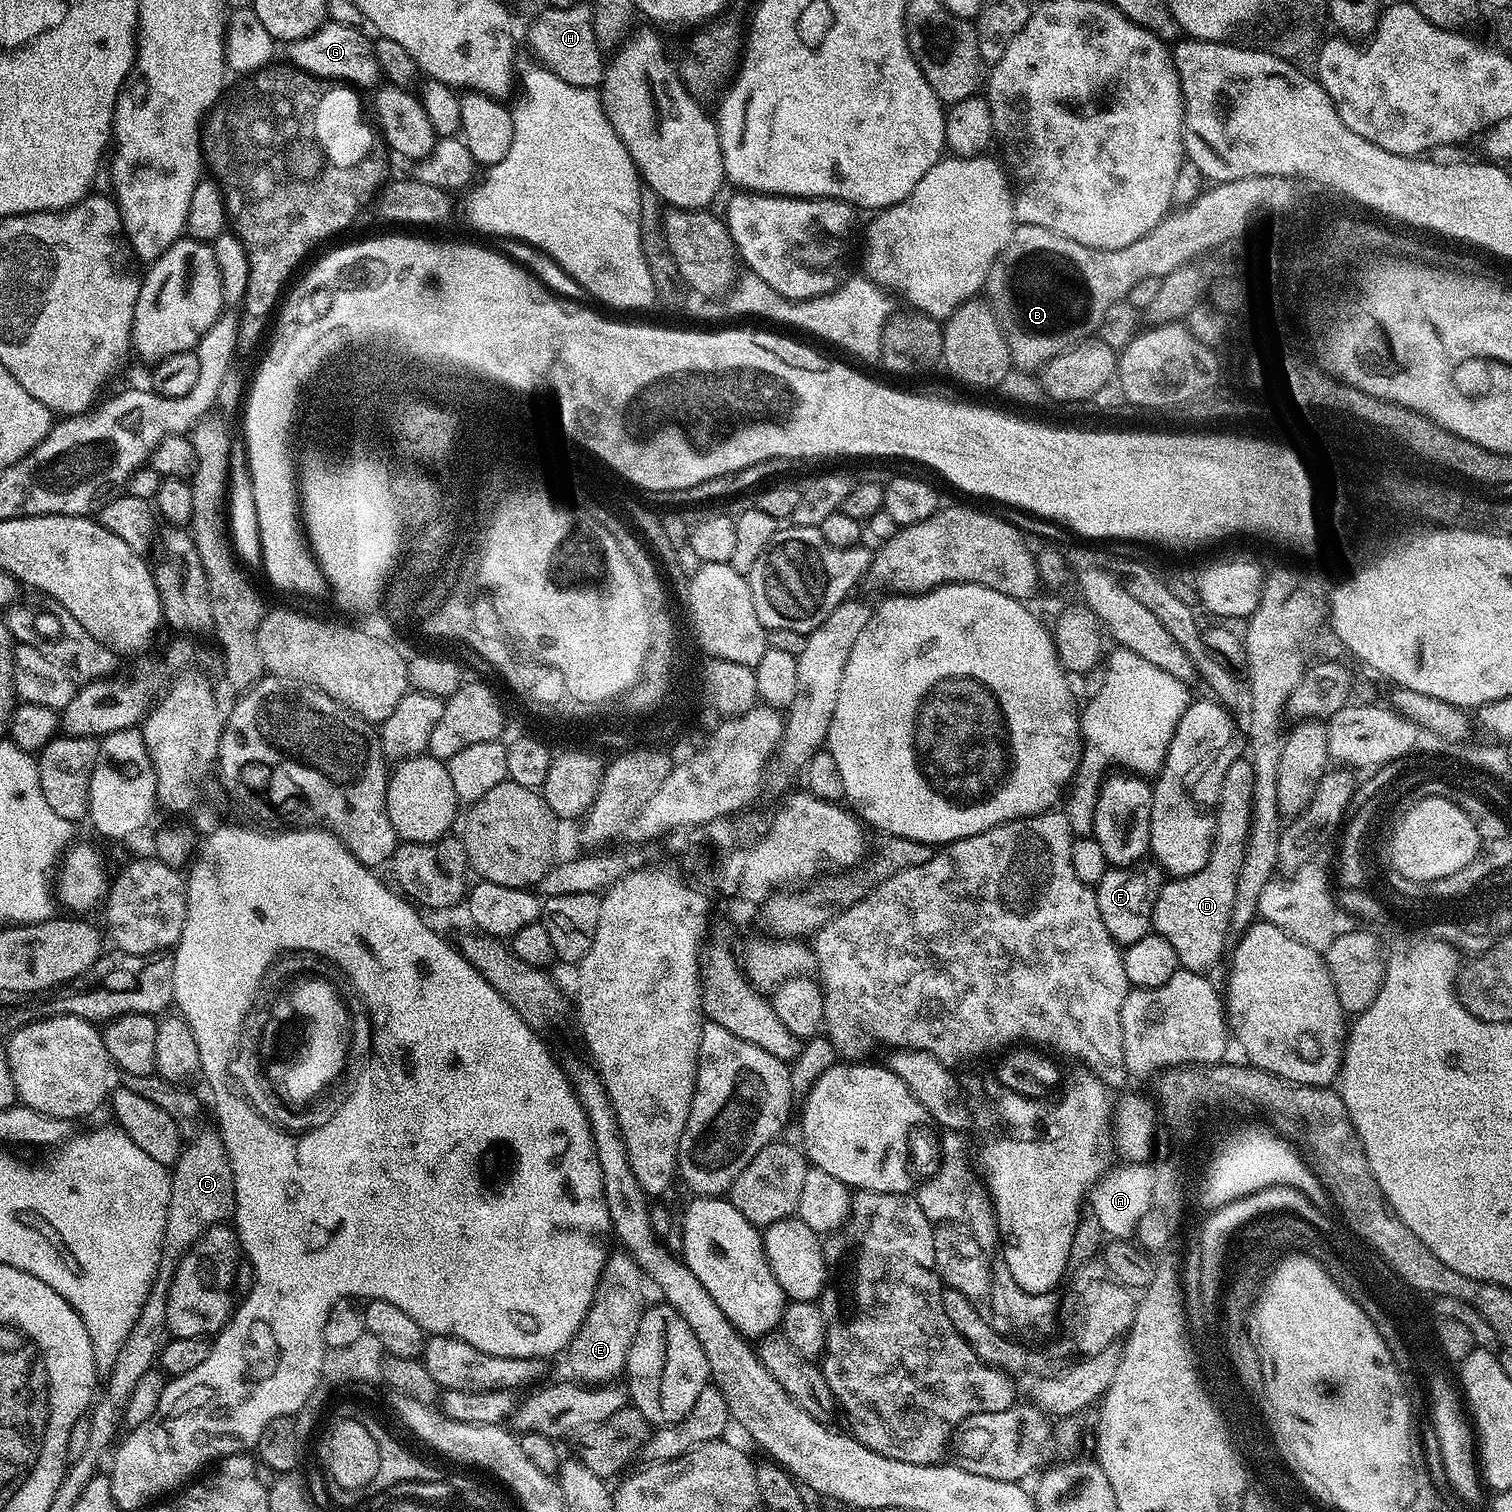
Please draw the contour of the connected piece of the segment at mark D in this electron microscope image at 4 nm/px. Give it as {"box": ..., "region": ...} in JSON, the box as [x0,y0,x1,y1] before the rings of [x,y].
{"box":[1152,758,1254,973],"region":[[[1248,758],[1235,760],[1226,770],[1226,778],[1222,778],[1222,790],[1216,803],[1216,832],[1212,835],[1210,858],[1198,874],[1169,879],[1160,888],[1158,902],[1154,906],[1152,927],[1155,935],[1166,938],[1170,946],[1174,946],[1174,954],[1178,954],[1181,969],[1190,972],[1207,973],[1220,960],[1224,952],[1224,943],[1230,937],[1230,914],[1234,910],[1234,886],[1238,886],[1238,866],[1242,866],[1242,858],[1246,854],[1246,838],[1250,834],[1250,814],[1254,798],[1254,770]]]}

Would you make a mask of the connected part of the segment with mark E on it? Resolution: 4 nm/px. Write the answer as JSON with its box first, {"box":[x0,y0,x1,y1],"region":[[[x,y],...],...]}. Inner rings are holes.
{"box":[566,1250,646,1386],"region":[[[616,1250],[609,1255],[594,1290],[590,1310],[566,1349],[568,1368],[579,1383],[604,1386],[627,1369],[632,1339],[638,1334],[638,1322],[642,1322],[646,1307],[644,1284],[646,1277],[629,1252]]]}

